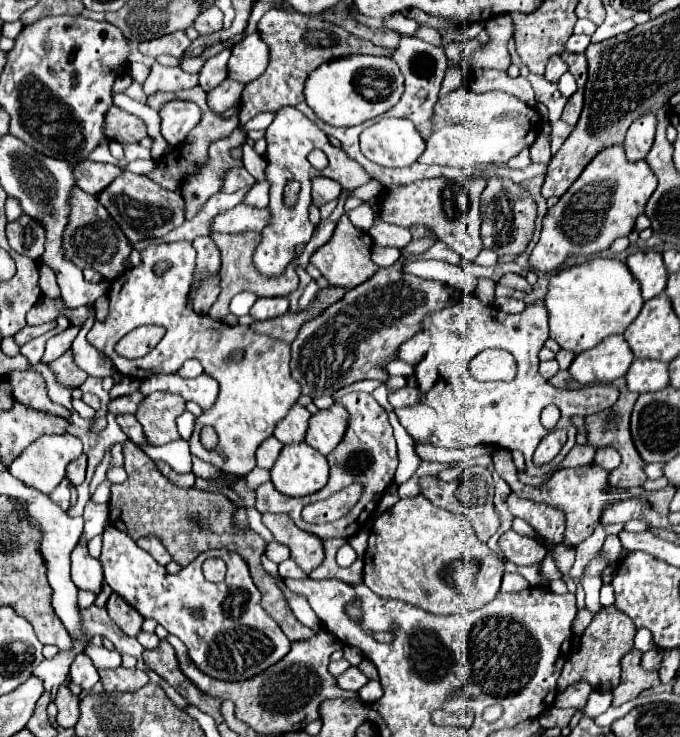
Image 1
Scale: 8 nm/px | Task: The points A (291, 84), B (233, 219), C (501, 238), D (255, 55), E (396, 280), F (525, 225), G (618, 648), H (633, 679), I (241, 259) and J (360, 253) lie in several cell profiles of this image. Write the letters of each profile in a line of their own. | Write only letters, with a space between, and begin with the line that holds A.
A
B
C F
D
E
G
H
I
J

